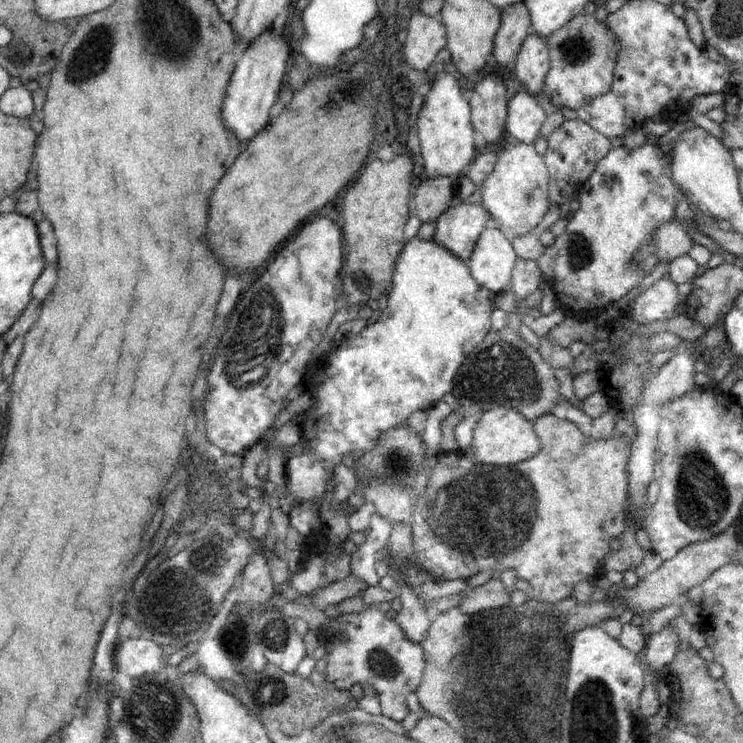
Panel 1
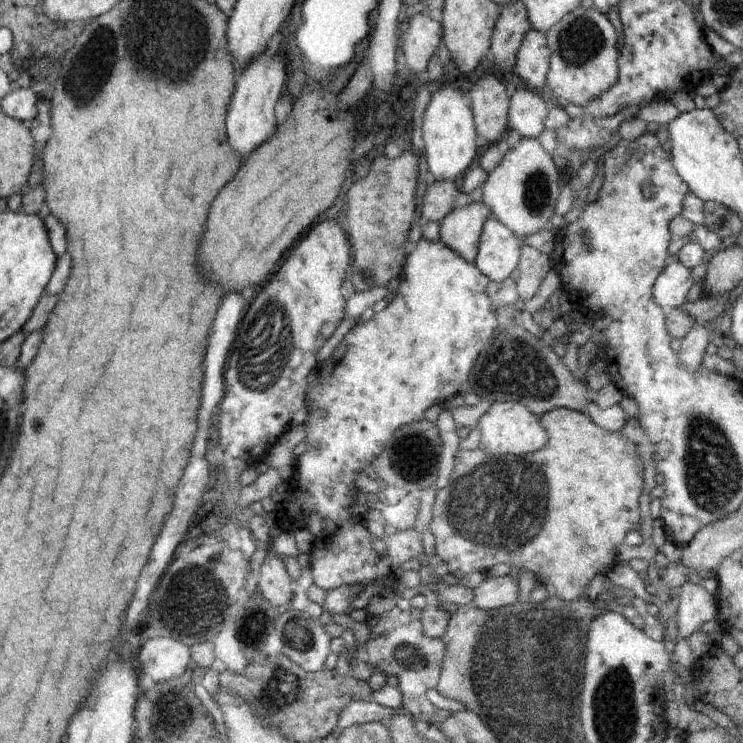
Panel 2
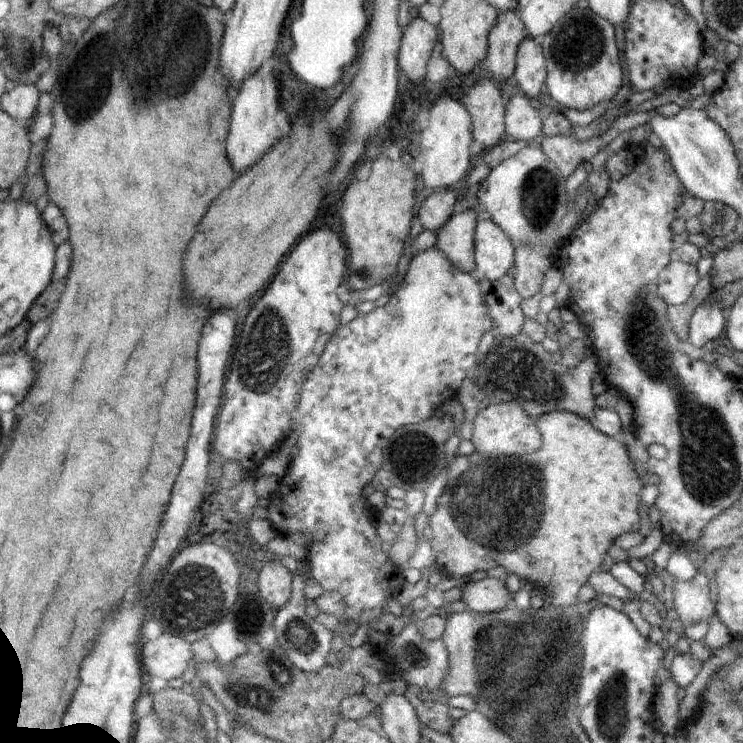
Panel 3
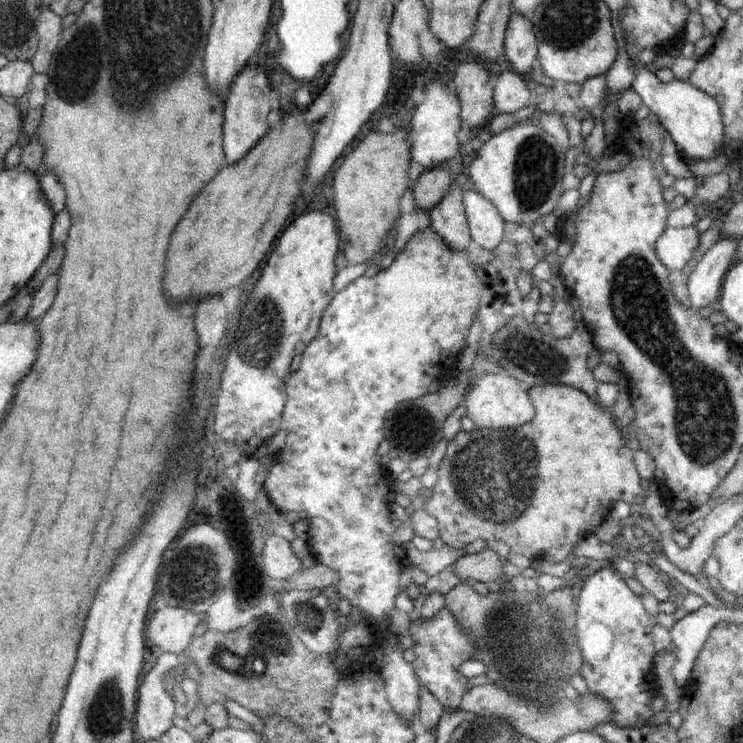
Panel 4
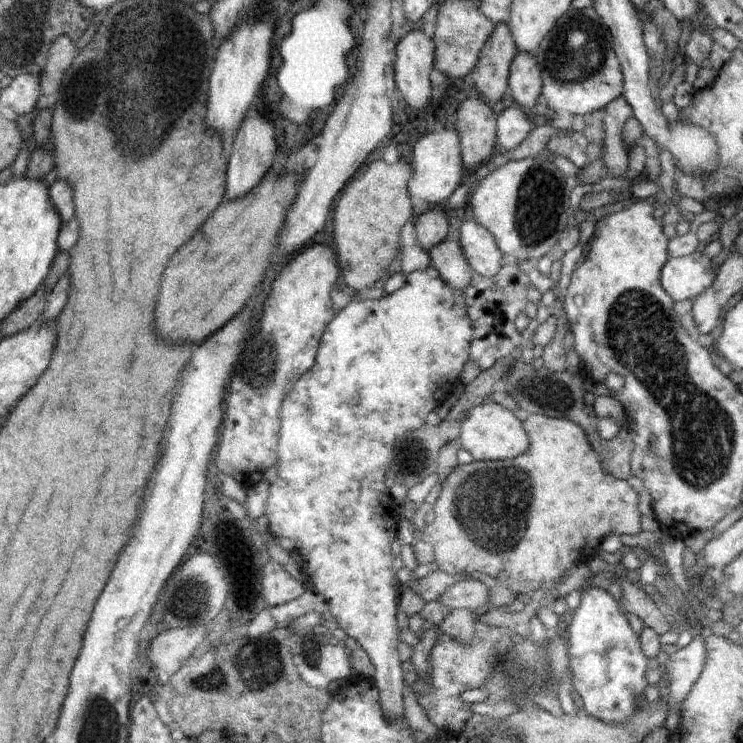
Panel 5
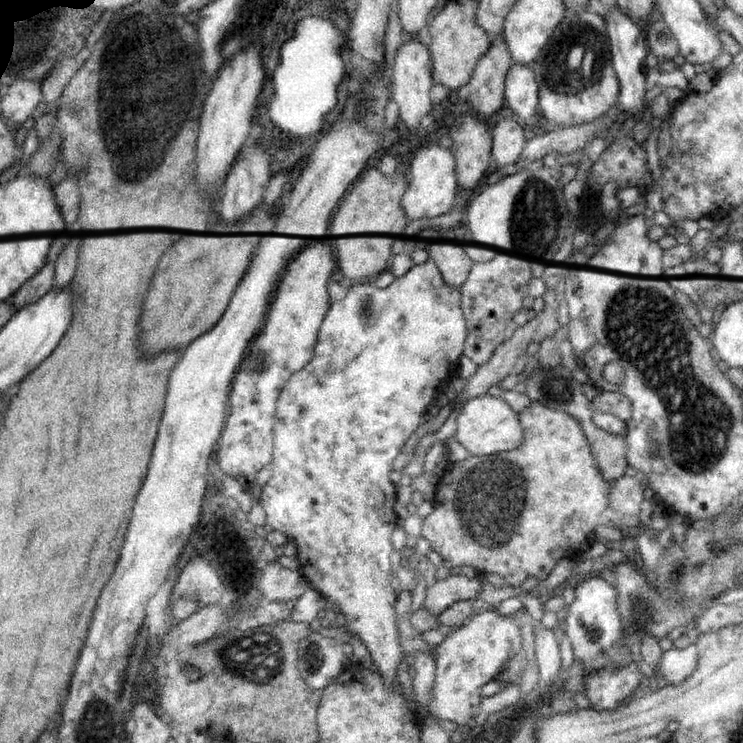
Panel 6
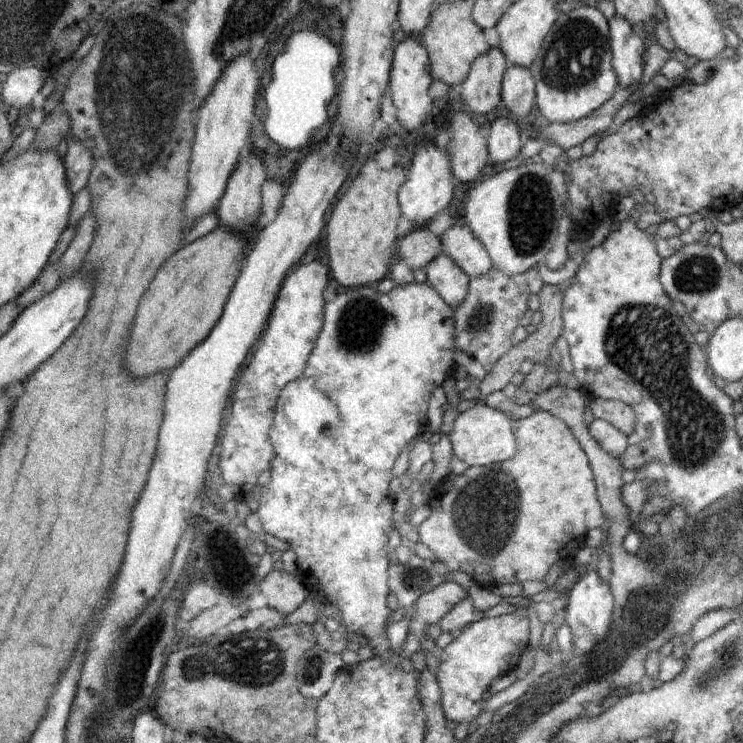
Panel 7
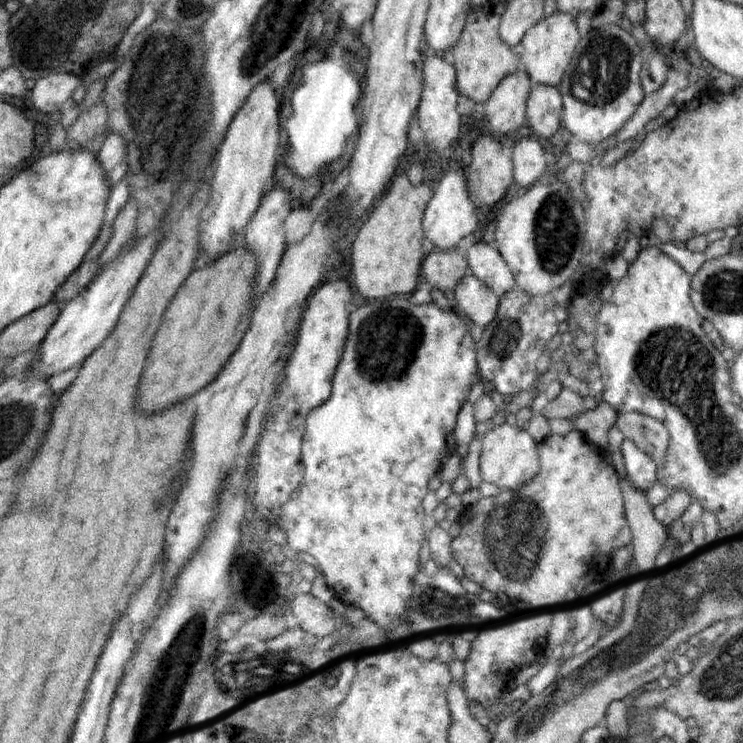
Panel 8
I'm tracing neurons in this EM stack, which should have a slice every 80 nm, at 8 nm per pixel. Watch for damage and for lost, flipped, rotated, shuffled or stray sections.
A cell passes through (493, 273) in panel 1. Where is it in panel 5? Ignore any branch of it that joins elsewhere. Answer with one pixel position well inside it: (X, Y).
(485, 254)

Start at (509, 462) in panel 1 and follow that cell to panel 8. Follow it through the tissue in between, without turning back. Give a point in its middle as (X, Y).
(509, 458)

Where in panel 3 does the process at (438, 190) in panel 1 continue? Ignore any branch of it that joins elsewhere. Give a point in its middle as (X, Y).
(439, 207)

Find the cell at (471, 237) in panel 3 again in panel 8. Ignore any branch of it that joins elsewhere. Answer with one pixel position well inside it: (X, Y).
(475, 299)

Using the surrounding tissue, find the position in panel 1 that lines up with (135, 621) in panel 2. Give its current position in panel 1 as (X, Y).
(115, 618)

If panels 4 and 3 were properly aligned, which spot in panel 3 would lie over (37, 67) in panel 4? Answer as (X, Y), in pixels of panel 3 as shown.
(44, 88)

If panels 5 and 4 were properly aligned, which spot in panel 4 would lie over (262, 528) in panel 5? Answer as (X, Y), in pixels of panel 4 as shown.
(263, 503)

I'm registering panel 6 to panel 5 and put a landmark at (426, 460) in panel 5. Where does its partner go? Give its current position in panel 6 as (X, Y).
(426, 452)

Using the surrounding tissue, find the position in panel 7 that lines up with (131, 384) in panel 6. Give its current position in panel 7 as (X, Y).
(131, 391)

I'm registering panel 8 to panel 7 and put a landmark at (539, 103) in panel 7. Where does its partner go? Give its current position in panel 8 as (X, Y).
(569, 116)

